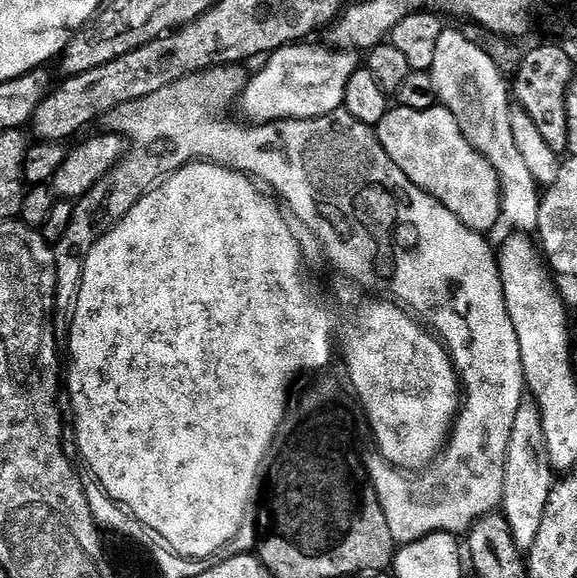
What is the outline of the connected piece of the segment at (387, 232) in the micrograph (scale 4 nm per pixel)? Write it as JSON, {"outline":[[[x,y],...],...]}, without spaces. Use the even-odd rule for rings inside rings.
{"outline":[[[215,67],[209,71],[192,73],[189,77],[180,79],[176,83],[172,83],[144,99],[133,101],[127,105],[122,105],[119,109],[115,109],[108,117],[108,122],[110,121],[109,128],[119,135],[125,135],[130,141],[139,138],[142,142],[151,141],[153,138],[173,133],[176,144],[187,154],[199,154],[201,156],[210,156],[218,161],[226,161],[226,164],[230,164],[235,171],[254,169],[255,173],[269,178],[275,185],[278,185],[278,189],[282,189],[282,193],[286,195],[286,198],[290,198],[290,201],[293,201],[294,209],[301,214],[301,217],[321,223],[333,234],[342,233],[346,236],[345,244],[347,246],[351,245],[354,249],[336,247],[334,255],[335,259],[343,267],[348,267],[349,265],[364,267],[364,259],[375,261],[377,257],[390,257],[390,261],[394,261],[394,289],[398,289],[398,293],[402,293],[402,297],[406,297],[406,301],[410,301],[410,305],[414,305],[414,309],[422,309],[422,313],[426,313],[426,317],[430,317],[430,321],[434,321],[434,325],[438,325],[438,329],[442,329],[442,333],[446,333],[444,339],[446,351],[450,355],[450,360],[454,362],[454,368],[461,384],[464,386],[464,408],[459,412],[454,422],[454,428],[448,438],[448,444],[445,446],[441,456],[437,458],[435,464],[429,466],[421,475],[415,476],[418,477],[415,481],[405,481],[402,478],[405,476],[402,475],[394,475],[398,477],[387,479],[386,490],[383,488],[380,496],[384,507],[384,515],[388,519],[388,531],[392,531],[392,539],[399,546],[419,541],[421,537],[427,537],[433,533],[469,534],[472,526],[480,518],[487,517],[489,513],[495,512],[502,504],[502,496],[504,495],[504,463],[508,455],[508,443],[512,439],[512,423],[516,423],[516,411],[520,411],[520,403],[524,399],[524,390],[526,389],[526,380],[522,374],[522,360],[520,359],[520,339],[516,339],[516,327],[512,327],[512,319],[508,315],[508,307],[504,299],[495,250],[490,250],[490,245],[486,242],[487,238],[483,234],[478,233],[474,229],[469,229],[464,223],[460,223],[460,219],[456,219],[456,215],[452,215],[452,211],[448,211],[448,207],[444,207],[432,195],[428,195],[423,189],[416,187],[412,183],[412,179],[408,179],[408,175],[404,175],[404,171],[400,171],[400,167],[396,167],[396,163],[392,163],[392,159],[388,159],[388,151],[384,151],[377,132],[371,126],[360,123],[360,119],[352,119],[352,115],[346,112],[345,108],[337,109],[335,113],[329,113],[323,117],[313,117],[307,121],[268,121],[265,123],[237,125],[234,121],[225,121],[224,118],[218,117],[233,101],[235,104],[239,100],[240,94],[244,89],[244,81],[243,79],[241,80],[242,73],[240,70],[241,68],[238,67]]]}

